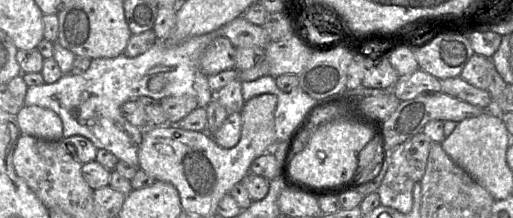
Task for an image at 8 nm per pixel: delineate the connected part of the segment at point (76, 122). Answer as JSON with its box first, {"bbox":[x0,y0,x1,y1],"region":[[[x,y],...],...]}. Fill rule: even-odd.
{"bbox":[24,29,222,168],"region":[[[222,29],[194,36],[180,44],[170,45],[163,40],[145,53],[133,58],[120,54],[116,58],[97,58],[91,61],[87,71],[81,75],[65,74],[57,82],[28,87],[24,105],[36,105],[54,111],[63,124],[63,138],[84,136],[98,149],[113,153],[119,161],[139,168],[139,149],[145,130],[132,125],[122,114],[121,107],[139,97],[154,100],[190,95],[197,99],[198,106],[205,108],[213,99],[207,76],[201,72],[200,58],[207,46]],[[154,75],[165,78],[166,85],[159,91],[149,89],[148,82]]]}

